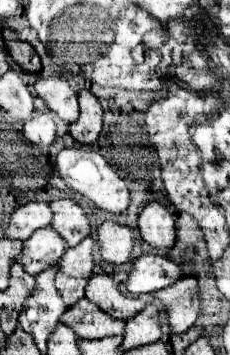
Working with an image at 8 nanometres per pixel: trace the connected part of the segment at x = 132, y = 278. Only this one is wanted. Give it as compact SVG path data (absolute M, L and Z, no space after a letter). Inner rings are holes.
M142 255L132 261L128 273L128 293L152 293L176 283L182 277L180 267L164 255Z

